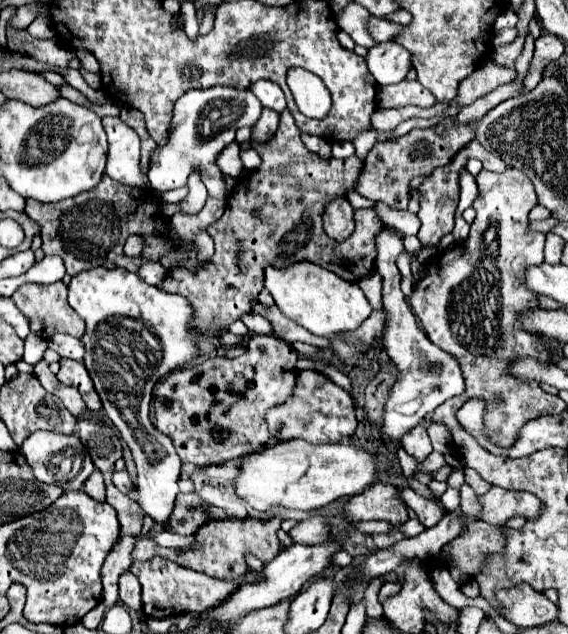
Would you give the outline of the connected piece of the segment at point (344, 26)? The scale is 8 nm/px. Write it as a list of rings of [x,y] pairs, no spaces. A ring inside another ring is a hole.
[[[351,1],[349,5],[345,5],[339,13],[337,13],[337,25],[341,31],[345,31],[347,35],[351,35],[351,39],[361,45],[361,47],[373,47],[373,39],[367,33],[367,19],[369,19],[369,11],[365,7],[361,7],[359,3]]]

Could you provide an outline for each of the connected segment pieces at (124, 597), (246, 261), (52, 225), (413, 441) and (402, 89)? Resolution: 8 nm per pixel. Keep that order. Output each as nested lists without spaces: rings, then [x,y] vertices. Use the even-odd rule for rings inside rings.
[[[123,573],[119,577],[119,601],[123,601],[129,611],[141,609],[141,585],[133,573]]]
[[[285,109],[279,113],[279,129],[275,131],[273,139],[261,145],[253,145],[257,153],[261,155],[261,165],[253,171],[243,175],[233,193],[227,197],[227,207],[223,217],[209,227],[213,231],[215,239],[215,253],[209,261],[197,267],[197,271],[189,271],[185,267],[175,267],[169,269],[165,279],[157,285],[165,293],[177,293],[183,295],[191,307],[193,307],[193,327],[189,327],[193,333],[201,335],[201,355],[209,355],[215,349],[221,347],[217,341],[217,335],[229,329],[233,321],[237,321],[241,315],[249,313],[253,309],[253,303],[257,301],[257,295],[263,289],[263,279],[265,279],[265,267],[287,267],[297,261],[311,261],[315,265],[327,267],[341,279],[349,283],[359,283],[365,275],[375,271],[375,257],[377,257],[377,247],[375,247],[375,237],[383,227],[383,221],[377,217],[372,208],[359,208],[354,210],[355,230],[353,235],[341,245],[335,241],[327,241],[327,235],[323,231],[323,211],[329,201],[335,197],[345,197],[347,191],[355,189],[357,177],[363,169],[363,159],[357,155],[351,155],[349,159],[321,159],[319,155],[311,153],[305,149],[301,141],[301,131],[297,129],[291,113]]]
[[[103,175],[101,183],[95,189],[71,199],[57,203],[39,203],[29,199],[25,213],[41,227],[49,227],[41,229],[43,251],[45,255],[59,255],[65,261],[69,275],[77,275],[83,269],[93,269],[103,261],[113,261],[115,265],[137,273],[141,263],[159,261],[161,253],[165,253],[173,243],[171,239],[167,239],[171,225],[167,219],[163,223],[159,215],[159,203],[155,203],[149,193],[125,187],[107,175]],[[129,235],[141,235],[147,239],[147,247],[139,257],[127,257],[123,251]]]
[[[425,419],[425,423],[417,425],[417,427],[405,437],[405,441],[401,441],[401,447],[403,447],[417,463],[423,463],[425,457],[433,451],[431,441],[429,441],[429,437],[427,437],[427,433],[425,433],[425,425],[427,425],[429,421],[431,421],[431,419]]]
[[[403,79],[397,85],[379,87],[377,89],[377,103],[379,103],[379,107],[401,107],[401,105],[431,107],[431,105],[435,105],[435,97],[419,81]]]

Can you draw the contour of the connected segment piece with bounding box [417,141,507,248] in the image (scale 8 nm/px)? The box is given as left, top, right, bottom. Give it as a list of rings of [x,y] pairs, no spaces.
[[[477,141],[467,143],[467,147],[463,147],[449,165],[435,169],[435,171],[419,185],[421,211],[419,211],[417,215],[419,215],[419,219],[421,219],[421,229],[419,229],[417,237],[419,237],[419,241],[421,241],[423,245],[438,248],[441,243],[441,237],[447,235],[447,233],[451,233],[451,229],[453,229],[453,215],[455,215],[455,209],[457,209],[457,203],[459,203],[459,169],[465,167],[465,163],[467,163],[469,157],[479,159],[485,169],[493,169],[493,171],[505,171],[505,169],[507,169],[507,163],[505,163],[503,159],[497,159],[495,155],[489,155],[489,151],[485,151]]]

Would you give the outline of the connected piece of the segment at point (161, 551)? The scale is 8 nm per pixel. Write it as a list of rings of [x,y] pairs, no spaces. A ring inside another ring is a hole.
[[[235,517],[225,519],[225,521],[211,521],[195,533],[197,541],[185,551],[173,551],[173,549],[159,547],[151,537],[139,535],[139,537],[135,537],[131,557],[133,557],[133,561],[149,561],[155,555],[159,555],[159,557],[171,559],[173,563],[177,563],[181,567],[205,573],[215,579],[235,579],[237,575],[245,575],[249,571],[249,565],[245,561],[247,555],[255,555],[261,561],[271,561],[273,555],[279,553],[279,539],[277,539],[279,523],[281,523],[279,519],[271,519],[271,521],[263,523],[259,519],[239,521]]]

